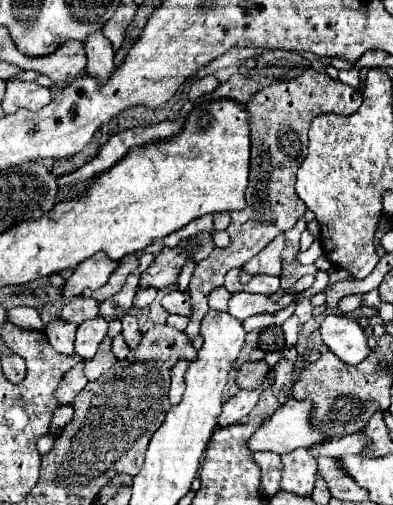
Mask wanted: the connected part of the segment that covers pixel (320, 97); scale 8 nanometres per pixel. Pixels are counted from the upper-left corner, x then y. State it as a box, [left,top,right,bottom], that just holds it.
[187,68,363,338]

